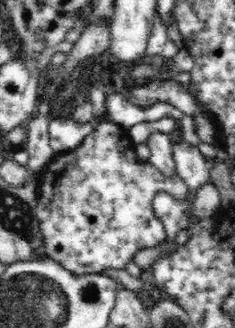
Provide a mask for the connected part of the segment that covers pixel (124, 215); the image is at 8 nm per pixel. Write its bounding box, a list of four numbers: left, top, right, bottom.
[35,120,188,276]

